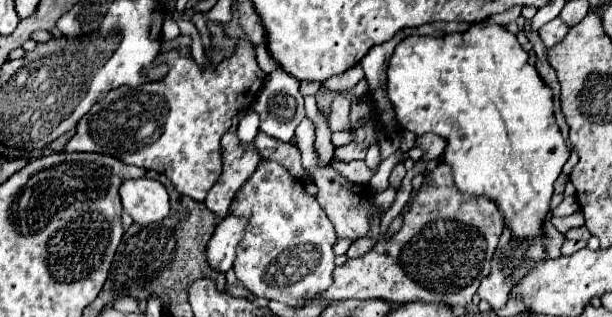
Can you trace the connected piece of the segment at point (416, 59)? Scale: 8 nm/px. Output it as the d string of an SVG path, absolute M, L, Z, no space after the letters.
M489 19L469 25L469 29L465 33L449 33L449 35L443 35L443 37L405 37L395 47L393 59L389 61L389 67L387 67L387 95L389 95L389 101L395 107L395 117L397 117L399 125L403 129L413 131L415 135L437 133L437 135L441 135L447 141L447 163L453 169L453 179L455 179L457 189L461 193L465 193L465 195L485 195L485 197L489 197L499 207L499 211L503 213L503 225L511 229L511 239L519 241L519 243L527 243L525 257L513 267L513 271L509 275L509 281L513 285L517 285L529 273L529 269L533 269L533 265L537 265L537 263L547 259L547 237L545 237L545 231L543 231L543 223L545 223L545 217L551 211L553 183L561 175L561 169L563 169L563 165L565 165L565 161L569 157L569 149L567 149L565 139L561 135L561 129L559 129L559 125L555 121L553 91L543 81L543 77L537 73L535 65L529 63L527 51L521 47L517 37L505 29L505 25L495 25Z

